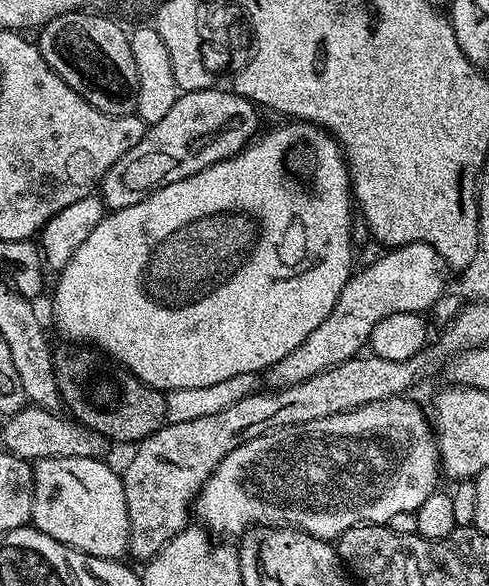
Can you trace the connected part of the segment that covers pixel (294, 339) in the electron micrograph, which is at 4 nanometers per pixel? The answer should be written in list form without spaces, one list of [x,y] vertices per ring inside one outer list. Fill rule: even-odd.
[[[283,121],[280,123],[283,123],[280,127],[275,127],[272,131],[267,132],[264,130],[258,137],[252,139],[238,155],[230,155],[225,161],[217,161],[217,165],[209,165],[205,169],[201,169],[201,173],[197,173],[193,177],[173,181],[173,185],[165,185],[161,189],[157,189],[149,197],[137,201],[137,205],[129,205],[129,209],[104,214],[103,219],[93,229],[93,233],[89,233],[89,237],[85,237],[85,241],[81,241],[81,249],[77,249],[77,253],[73,253],[73,257],[64,265],[63,270],[58,272],[56,279],[59,280],[55,283],[55,300],[51,303],[51,311],[55,314],[56,329],[61,334],[68,335],[71,338],[68,340],[74,341],[76,344],[91,345],[87,343],[96,343],[105,354],[112,355],[119,362],[116,364],[122,365],[128,371],[132,371],[138,379],[164,393],[176,391],[177,389],[197,389],[205,385],[217,385],[217,381],[226,381],[228,377],[263,373],[270,369],[274,363],[281,361],[281,357],[289,357],[289,353],[293,353],[293,349],[297,349],[297,345],[301,345],[301,341],[305,341],[317,329],[317,325],[321,325],[321,321],[325,321],[329,317],[329,313],[333,313],[333,305],[337,305],[345,285],[351,280],[353,274],[353,266],[351,267],[351,207],[353,211],[353,192],[351,190],[351,176],[347,173],[347,160],[344,159],[343,152],[339,150],[335,138],[328,131],[324,131],[322,127],[318,127],[315,123],[302,121]],[[302,139],[315,139],[315,148],[311,151],[311,163],[303,155],[299,155],[295,159],[295,154],[303,147]]]

